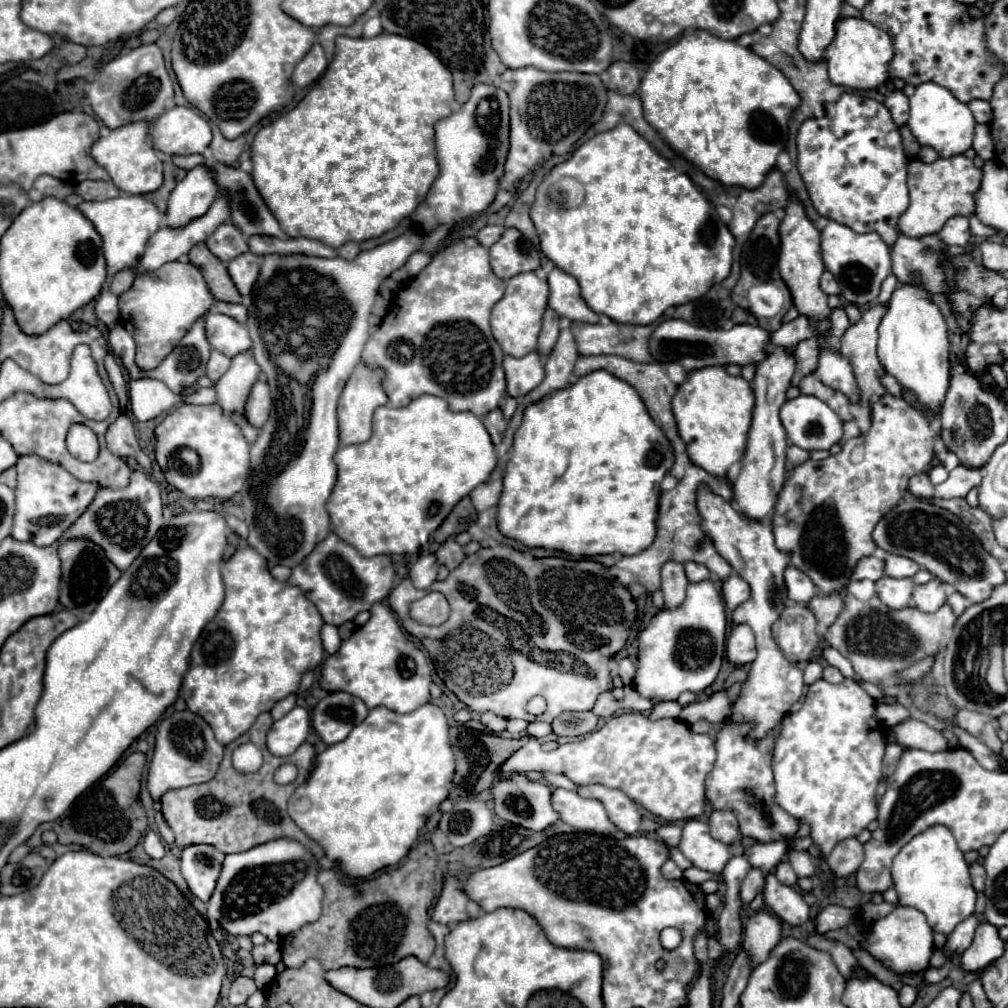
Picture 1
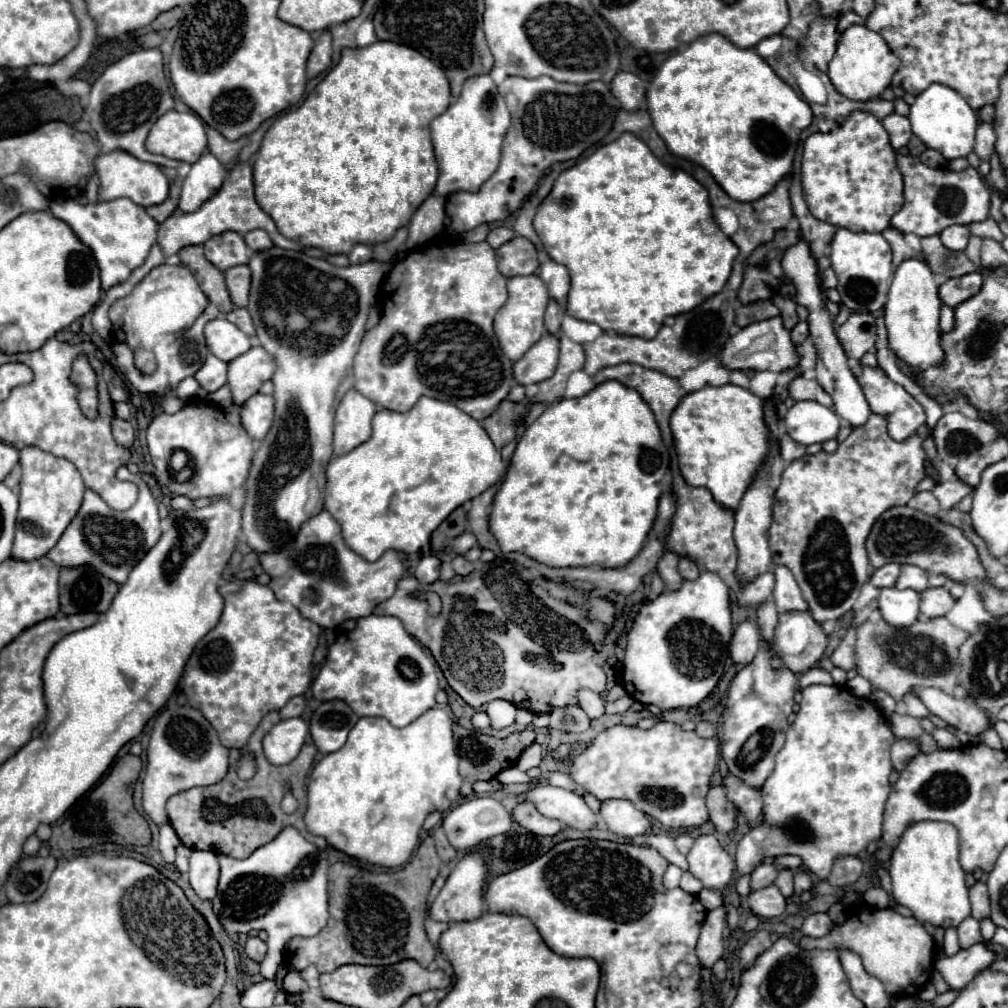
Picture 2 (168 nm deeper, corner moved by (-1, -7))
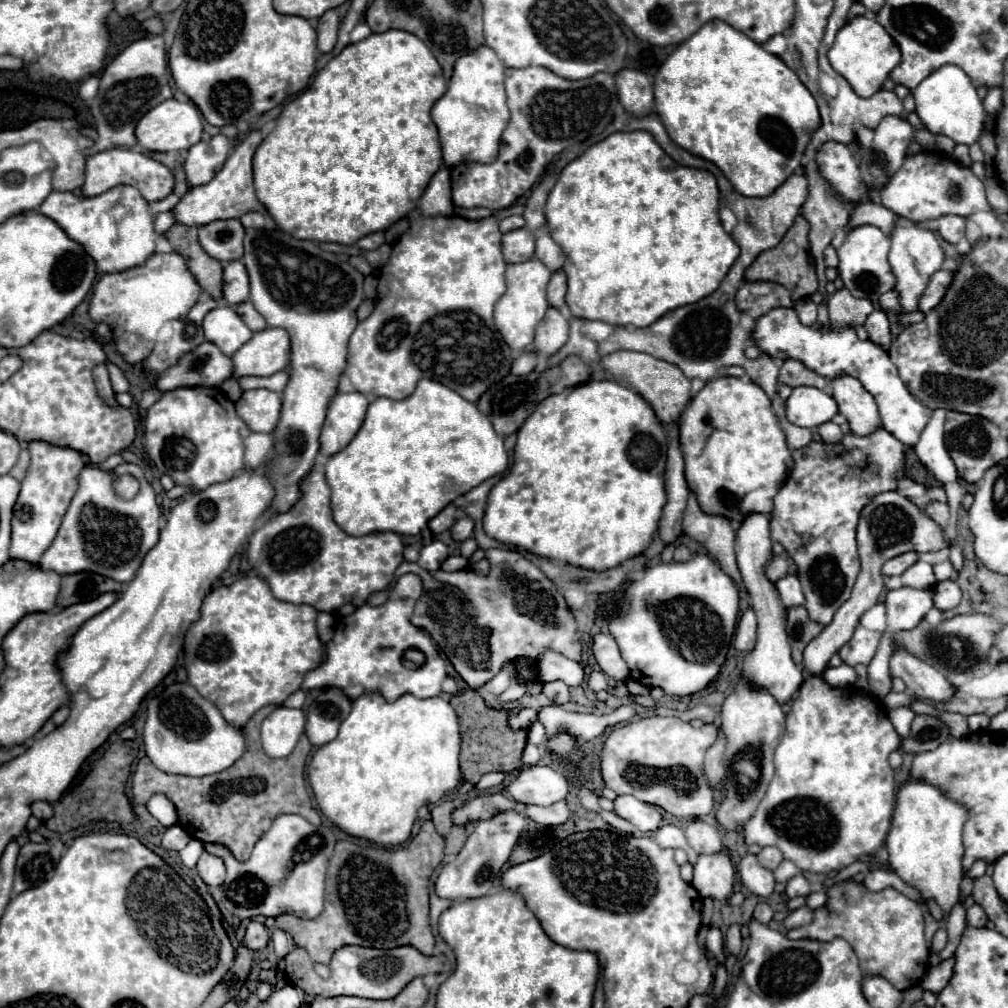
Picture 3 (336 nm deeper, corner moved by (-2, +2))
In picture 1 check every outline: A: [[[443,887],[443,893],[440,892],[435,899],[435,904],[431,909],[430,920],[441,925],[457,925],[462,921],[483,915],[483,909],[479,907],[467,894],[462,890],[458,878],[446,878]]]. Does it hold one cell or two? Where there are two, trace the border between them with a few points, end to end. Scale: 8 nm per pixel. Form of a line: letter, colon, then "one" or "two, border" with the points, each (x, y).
A: one

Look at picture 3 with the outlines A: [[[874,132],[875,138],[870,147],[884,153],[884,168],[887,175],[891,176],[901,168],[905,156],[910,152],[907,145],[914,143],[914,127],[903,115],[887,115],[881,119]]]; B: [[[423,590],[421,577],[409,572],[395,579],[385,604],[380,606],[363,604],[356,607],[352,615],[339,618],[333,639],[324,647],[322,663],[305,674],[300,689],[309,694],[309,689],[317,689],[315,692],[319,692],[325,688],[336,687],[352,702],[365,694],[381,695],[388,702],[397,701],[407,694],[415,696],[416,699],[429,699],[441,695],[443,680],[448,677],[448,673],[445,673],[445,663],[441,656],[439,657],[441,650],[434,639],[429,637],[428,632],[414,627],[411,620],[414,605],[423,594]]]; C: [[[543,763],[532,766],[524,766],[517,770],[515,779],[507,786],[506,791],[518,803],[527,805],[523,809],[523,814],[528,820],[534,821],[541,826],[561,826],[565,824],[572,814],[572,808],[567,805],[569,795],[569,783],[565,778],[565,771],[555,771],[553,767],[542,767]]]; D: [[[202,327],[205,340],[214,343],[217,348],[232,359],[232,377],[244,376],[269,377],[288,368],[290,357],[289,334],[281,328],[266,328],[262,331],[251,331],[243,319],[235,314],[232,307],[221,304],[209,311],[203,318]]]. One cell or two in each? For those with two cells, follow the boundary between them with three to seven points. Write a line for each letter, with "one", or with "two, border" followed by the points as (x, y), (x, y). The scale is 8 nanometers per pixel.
A: one
B: one
C: two, border (565, 801), (559, 800), (545, 806), (532, 803), (527, 805)
D: two, border (254, 332), (242, 345), (229, 357)

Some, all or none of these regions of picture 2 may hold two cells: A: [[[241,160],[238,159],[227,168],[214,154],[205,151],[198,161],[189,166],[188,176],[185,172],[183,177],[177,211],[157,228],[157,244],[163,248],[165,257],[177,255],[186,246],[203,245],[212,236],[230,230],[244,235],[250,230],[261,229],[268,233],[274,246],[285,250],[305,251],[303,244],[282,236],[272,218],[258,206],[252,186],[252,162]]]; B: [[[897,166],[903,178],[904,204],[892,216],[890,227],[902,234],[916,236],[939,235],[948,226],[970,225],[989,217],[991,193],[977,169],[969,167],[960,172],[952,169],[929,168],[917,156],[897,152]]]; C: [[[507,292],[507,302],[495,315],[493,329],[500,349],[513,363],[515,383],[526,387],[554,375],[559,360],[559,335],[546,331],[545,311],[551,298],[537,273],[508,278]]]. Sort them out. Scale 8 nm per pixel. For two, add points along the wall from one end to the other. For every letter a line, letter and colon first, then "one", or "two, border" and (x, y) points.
A: two, border (229, 168), (221, 185), (195, 210), (186, 212), (176, 211)
B: one
C: two, border (547, 331), (519, 359), (512, 362)

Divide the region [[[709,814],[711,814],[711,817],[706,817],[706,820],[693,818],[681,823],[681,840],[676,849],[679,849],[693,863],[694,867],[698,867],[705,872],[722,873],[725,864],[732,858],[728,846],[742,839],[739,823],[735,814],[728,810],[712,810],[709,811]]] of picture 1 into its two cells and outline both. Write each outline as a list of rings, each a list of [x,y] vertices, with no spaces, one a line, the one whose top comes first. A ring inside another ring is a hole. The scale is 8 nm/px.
[[[712,810],[709,811],[707,818],[710,834],[713,839],[725,843],[725,845],[733,845],[738,841],[741,841],[740,828],[738,819],[735,814],[728,810]]]
[[[693,818],[681,823],[682,834],[679,849],[694,867],[705,872],[722,873],[725,864],[732,858],[728,845],[713,839],[707,820]]]

